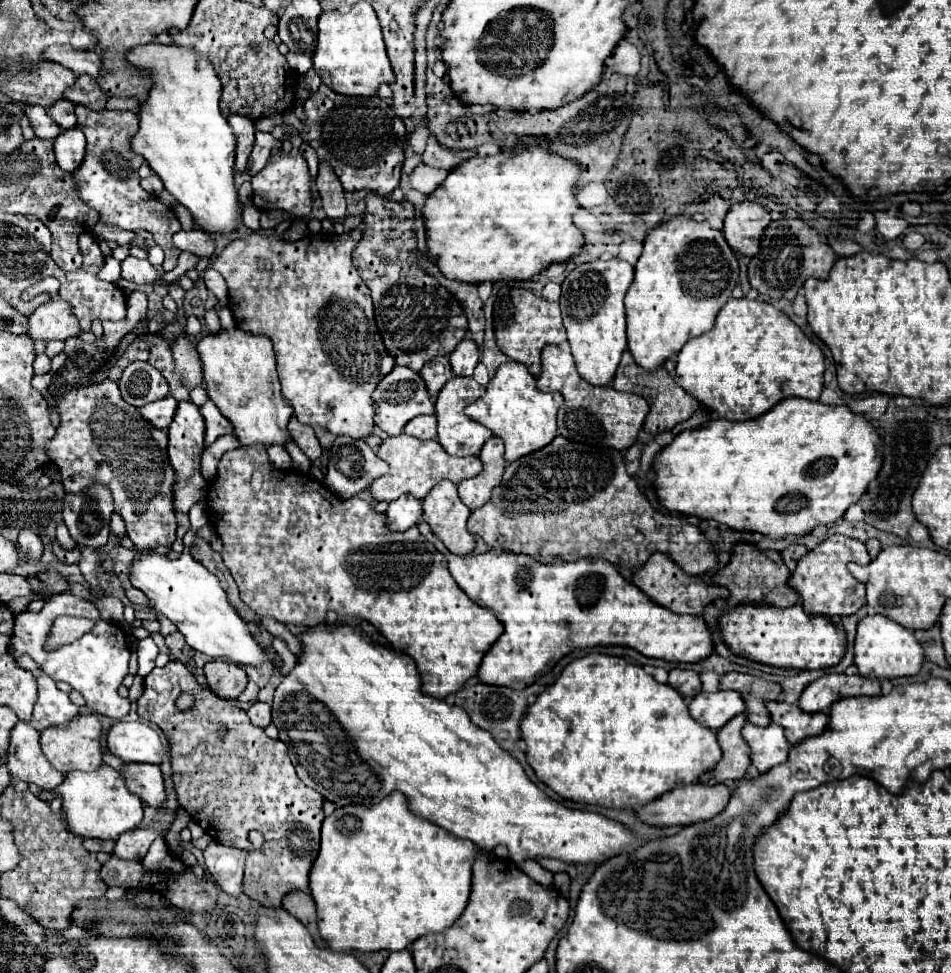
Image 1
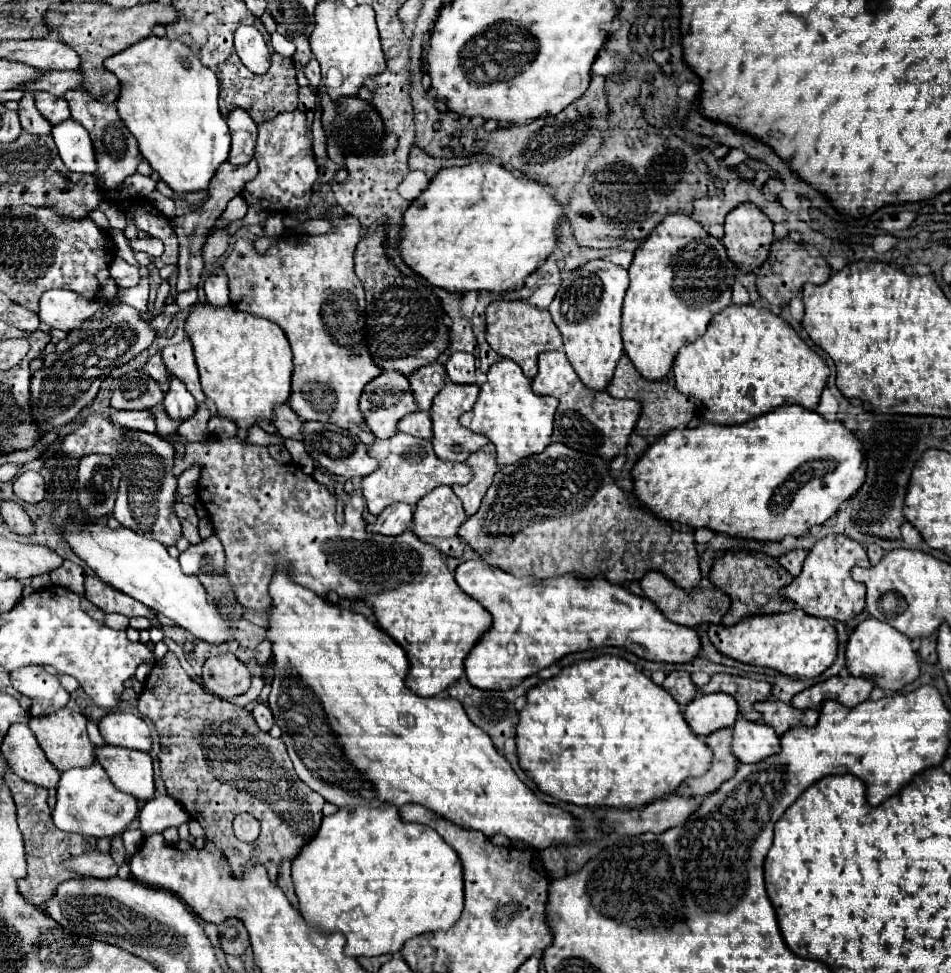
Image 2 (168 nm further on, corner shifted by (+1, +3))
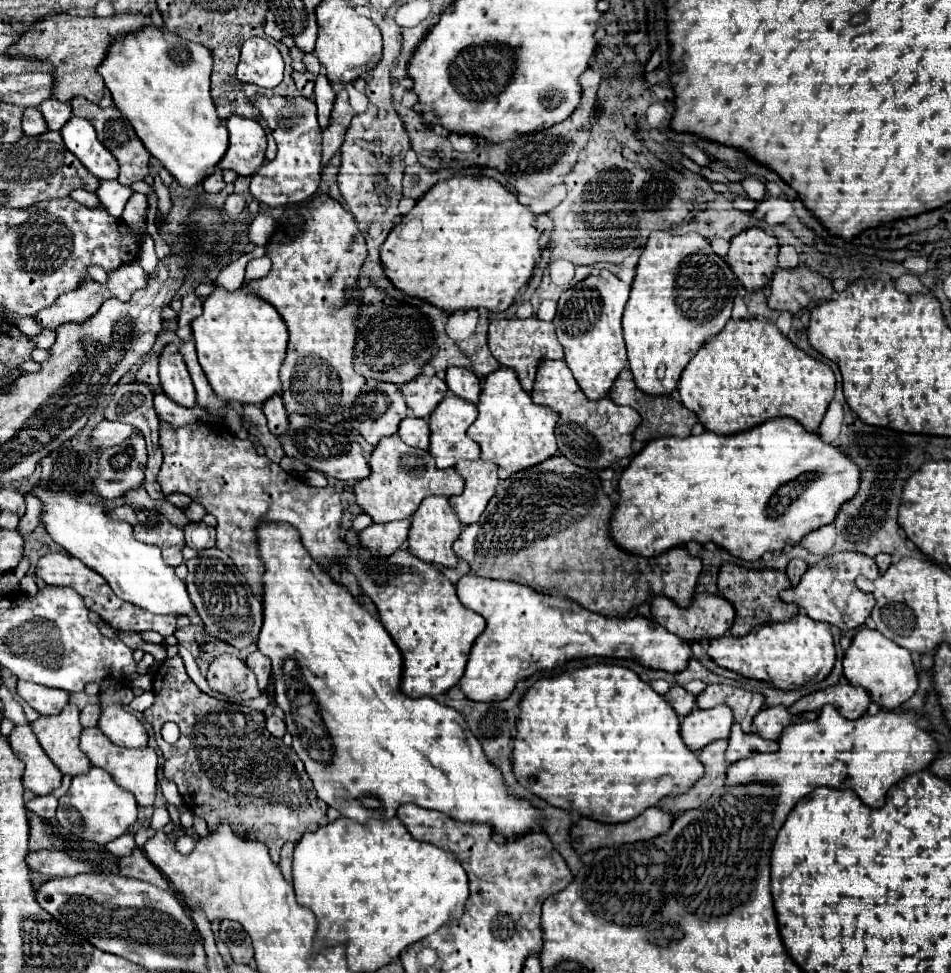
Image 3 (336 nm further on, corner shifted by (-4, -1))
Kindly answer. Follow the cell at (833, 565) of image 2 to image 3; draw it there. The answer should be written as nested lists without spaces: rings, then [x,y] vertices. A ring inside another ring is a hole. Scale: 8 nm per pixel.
[[[858,552],[828,554],[820,562],[816,562],[812,568],[806,570],[806,574],[802,576],[798,586],[784,590],[780,594],[780,598],[784,602],[794,602],[800,608],[804,608],[806,614],[816,622],[828,622],[832,626],[838,626],[840,630],[858,628],[870,616],[874,602],[876,602],[872,594],[866,594],[856,586],[854,580],[858,574],[864,574],[866,578],[876,580],[880,574],[878,574],[874,558],[870,558],[866,554],[858,554]]]

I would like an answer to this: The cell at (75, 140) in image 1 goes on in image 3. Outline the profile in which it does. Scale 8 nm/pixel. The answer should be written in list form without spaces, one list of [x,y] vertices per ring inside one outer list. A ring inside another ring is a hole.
[[[70,118],[60,130],[66,148],[94,174],[98,180],[116,180],[118,162],[96,138],[94,126],[84,118]]]

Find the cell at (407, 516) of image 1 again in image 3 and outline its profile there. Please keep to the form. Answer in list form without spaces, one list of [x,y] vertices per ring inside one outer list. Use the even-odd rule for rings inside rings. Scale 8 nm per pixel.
[[[394,520],[386,524],[372,524],[360,532],[360,544],[372,554],[388,556],[402,548],[410,530],[410,520]]]

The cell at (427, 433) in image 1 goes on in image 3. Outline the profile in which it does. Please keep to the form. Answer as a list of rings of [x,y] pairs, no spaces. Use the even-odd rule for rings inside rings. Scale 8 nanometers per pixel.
[[[404,418],[400,422],[398,434],[402,436],[402,440],[408,446],[428,450],[428,444],[430,444],[430,426],[428,426],[426,420],[422,420],[422,418]]]

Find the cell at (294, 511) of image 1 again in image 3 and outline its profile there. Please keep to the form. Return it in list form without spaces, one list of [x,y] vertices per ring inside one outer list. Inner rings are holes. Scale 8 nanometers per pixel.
[[[160,422],[160,448],[164,454],[164,464],[158,474],[158,484],[164,494],[180,492],[180,494],[190,494],[194,502],[202,504],[206,512],[216,516],[218,526],[216,526],[216,548],[226,552],[236,568],[246,576],[250,590],[254,590],[254,596],[262,598],[264,594],[264,562],[258,554],[258,538],[256,530],[258,524],[262,522],[286,522],[292,524],[302,540],[302,546],[308,550],[308,554],[314,558],[314,562],[326,572],[332,564],[348,570],[350,574],[356,576],[358,586],[372,598],[372,602],[378,608],[380,622],[384,628],[390,632],[392,640],[402,652],[404,658],[404,672],[402,672],[402,692],[410,698],[422,698],[422,696],[438,696],[448,692],[452,686],[456,686],[464,674],[464,666],[468,662],[470,648],[474,640],[484,632],[486,620],[478,614],[462,606],[456,596],[454,584],[434,566],[428,562],[422,562],[408,550],[396,550],[392,556],[382,558],[370,554],[370,550],[356,546],[350,548],[348,542],[340,538],[342,504],[340,494],[336,488],[326,486],[326,488],[314,488],[296,476],[288,474],[282,470],[278,464],[274,464],[268,456],[260,456],[250,440],[238,440],[232,436],[228,430],[222,430],[220,424],[188,424],[180,428],[170,428],[168,424]],[[382,588],[394,588],[392,596],[382,598],[380,590]]]

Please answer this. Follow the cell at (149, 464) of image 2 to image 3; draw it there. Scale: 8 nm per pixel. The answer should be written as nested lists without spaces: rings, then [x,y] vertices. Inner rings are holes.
[[[134,508],[134,510],[136,510],[134,538],[146,544],[160,546],[162,556],[170,566],[182,564],[184,532],[174,524],[170,524],[158,510],[148,510],[148,508]]]

